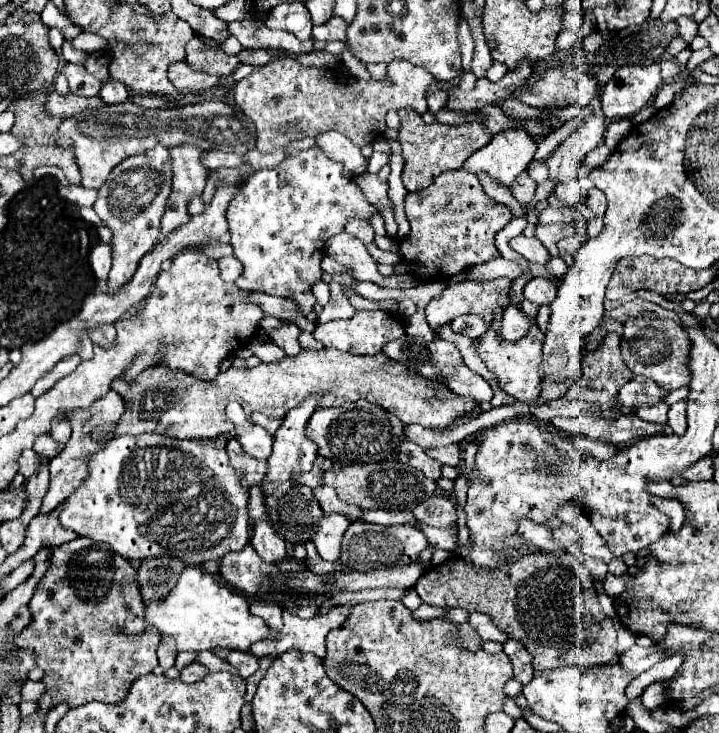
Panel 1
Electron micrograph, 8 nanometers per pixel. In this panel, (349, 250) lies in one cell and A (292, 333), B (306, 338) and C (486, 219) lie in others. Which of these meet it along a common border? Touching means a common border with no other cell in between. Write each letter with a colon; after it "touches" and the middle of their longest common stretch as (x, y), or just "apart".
A: apart
B: apart
C: touches (416, 276)

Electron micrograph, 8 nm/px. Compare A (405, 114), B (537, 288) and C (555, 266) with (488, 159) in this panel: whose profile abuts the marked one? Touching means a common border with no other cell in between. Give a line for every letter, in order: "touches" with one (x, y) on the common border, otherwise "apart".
A: touches (477, 149)
B: apart
C: apart

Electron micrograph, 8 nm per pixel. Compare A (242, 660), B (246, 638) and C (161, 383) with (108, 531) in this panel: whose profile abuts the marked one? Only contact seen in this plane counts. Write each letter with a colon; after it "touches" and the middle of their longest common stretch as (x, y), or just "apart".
A: apart
B: touches (195, 564)
C: touches (191, 439)

